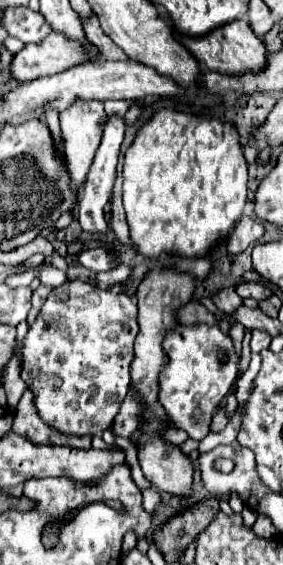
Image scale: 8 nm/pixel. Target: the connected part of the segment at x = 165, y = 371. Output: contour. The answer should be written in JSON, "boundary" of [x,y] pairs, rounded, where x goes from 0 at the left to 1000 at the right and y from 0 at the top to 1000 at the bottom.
{"boundary":[[[625,573],[583,591],[576,619],[590,630],[590,644],[569,651],[562,662],[562,712],[618,743],[625,758],[654,761],[682,779],[717,779],[739,768],[753,729],[767,726],[781,704],[809,694],[837,662],[845,630],[830,623],[823,602],[767,573]]]}

